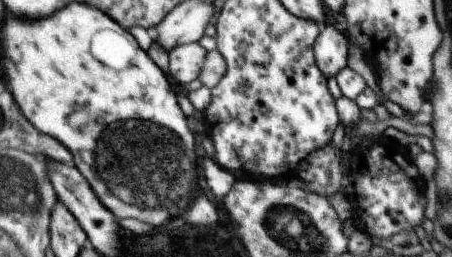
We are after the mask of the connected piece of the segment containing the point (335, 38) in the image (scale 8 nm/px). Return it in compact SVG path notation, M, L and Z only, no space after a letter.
M323 25L317 39L313 41L315 47L315 61L325 69L325 77L337 77L341 69L347 67L347 43L345 37L333 27L333 25Z

